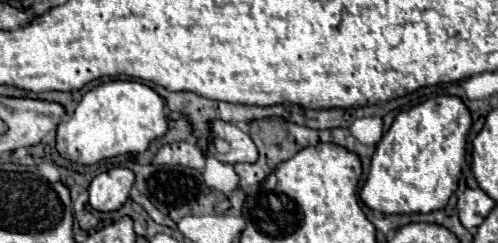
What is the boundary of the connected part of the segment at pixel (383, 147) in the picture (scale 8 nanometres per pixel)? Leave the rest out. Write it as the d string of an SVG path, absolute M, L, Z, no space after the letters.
M434 97L408 111L402 111L382 141L376 145L368 179L360 191L366 207L382 213L430 213L442 209L450 195L458 189L462 163L466 161L466 133L472 125L472 115L460 97Z

